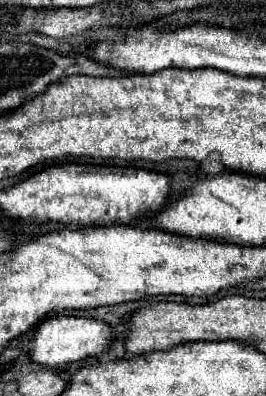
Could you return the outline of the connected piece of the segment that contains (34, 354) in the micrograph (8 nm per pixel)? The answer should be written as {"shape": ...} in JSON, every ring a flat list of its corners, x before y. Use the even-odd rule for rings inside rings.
{"shape":[[53,316,43,320,35,326,33,334,21,336,21,350,27,354,31,362,37,362,41,366,63,366,67,362,79,362,89,356,97,356,105,352,111,344,111,328,99,320,91,318,73,318,73,316]]}

